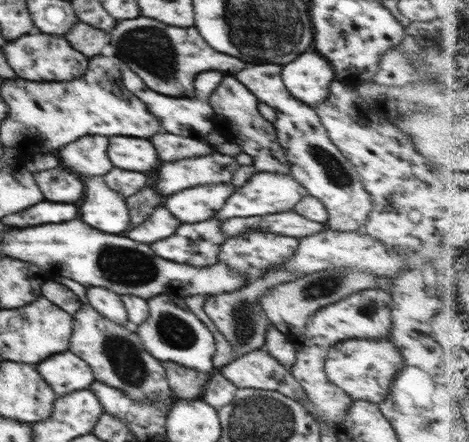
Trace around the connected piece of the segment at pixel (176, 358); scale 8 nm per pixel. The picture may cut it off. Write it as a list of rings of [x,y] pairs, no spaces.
[[[160,294],[147,299],[149,307],[149,316],[146,321],[143,321],[133,330],[138,334],[142,340],[144,349],[161,362],[172,361],[174,363],[183,365],[190,369],[195,369],[198,372],[212,373],[214,366],[212,366],[212,357],[216,353],[216,344],[214,344],[214,336],[208,330],[208,327],[195,313],[188,309],[188,305],[184,298],[175,294],[178,302],[171,300],[169,295]]]

